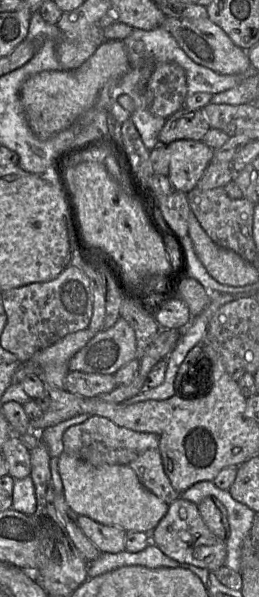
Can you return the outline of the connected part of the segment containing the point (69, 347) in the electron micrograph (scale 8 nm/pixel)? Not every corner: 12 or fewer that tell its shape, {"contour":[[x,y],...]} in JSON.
{"contour":[[95,332],[70,333],[29,359],[47,387],[65,389],[70,359]]}

